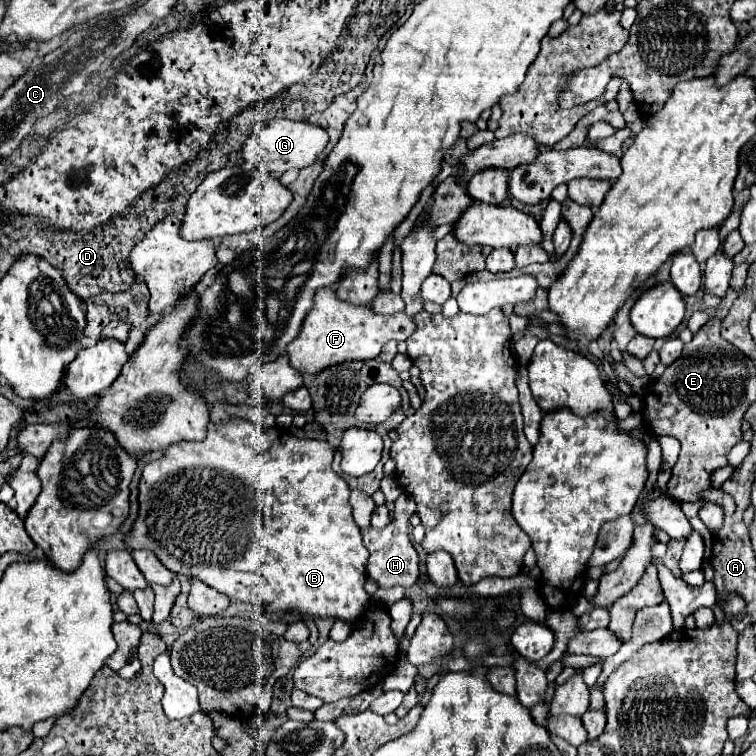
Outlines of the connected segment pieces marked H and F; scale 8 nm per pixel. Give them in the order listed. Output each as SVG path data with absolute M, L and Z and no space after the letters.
M403 492L397 500L395 500L395 514L393 514L393 522L383 528L383 530L361 530L363 534L363 542L369 550L369 562L367 562L367 572L369 576L379 584L379 588L391 588L391 586L403 586L403 588L411 588L417 578L419 578L419 560L417 560L417 552L409 540L409 516L415 512L415 500L411 498L411 494Z
M319 288L315 292L315 306L303 320L297 342L291 342L291 346L287 346L289 364L301 374L317 376L329 366L377 358L385 342L407 340L415 328L417 326L413 316L407 316L405 312L393 316L377 316L369 306L351 306L347 302L341 302L335 298L333 288Z

